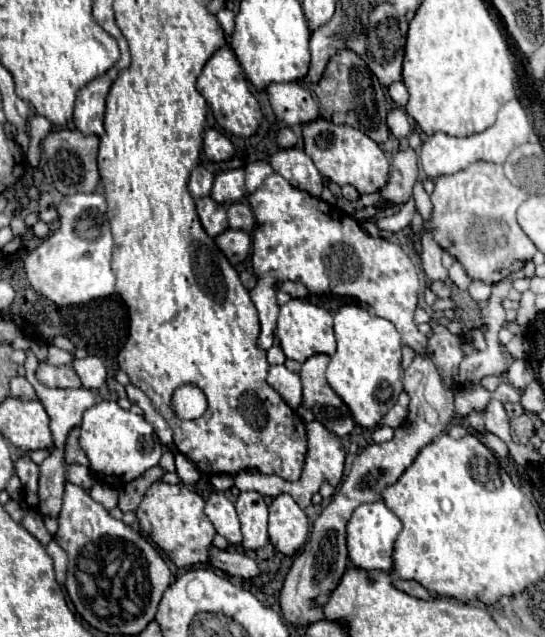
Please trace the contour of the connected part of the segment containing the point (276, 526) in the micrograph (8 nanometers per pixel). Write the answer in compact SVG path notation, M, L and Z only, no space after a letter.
M289 494L273 498L269 506L271 544L279 552L291 556L305 544L307 534L309 534L309 522L305 512L297 506L297 502Z

